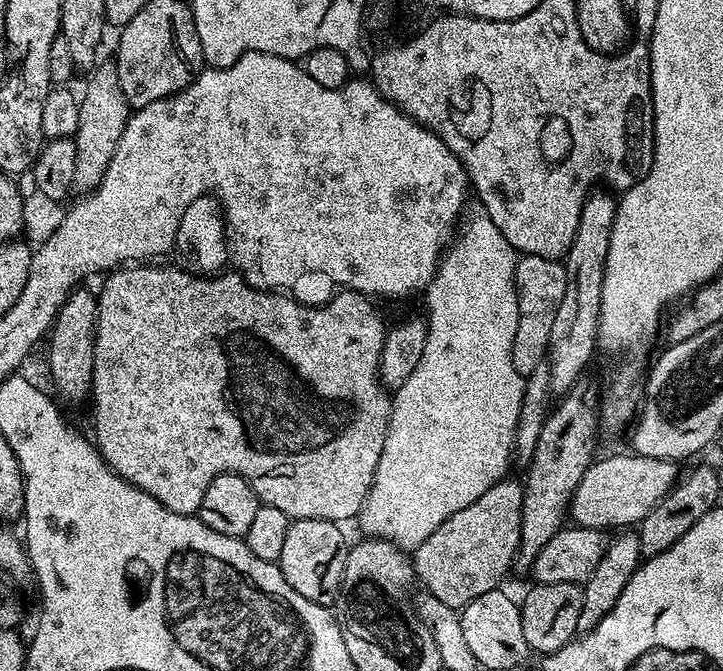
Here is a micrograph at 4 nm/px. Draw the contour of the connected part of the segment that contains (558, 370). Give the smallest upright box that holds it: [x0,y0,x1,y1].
[546,191,617,398]

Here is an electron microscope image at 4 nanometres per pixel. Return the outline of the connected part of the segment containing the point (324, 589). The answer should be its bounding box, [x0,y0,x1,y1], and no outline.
[278,520,350,606]

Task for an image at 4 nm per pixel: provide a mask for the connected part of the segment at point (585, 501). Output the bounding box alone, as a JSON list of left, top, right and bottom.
[570,455,678,530]

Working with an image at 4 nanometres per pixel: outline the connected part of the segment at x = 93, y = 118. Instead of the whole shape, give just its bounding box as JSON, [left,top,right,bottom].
[74,67,130,194]

